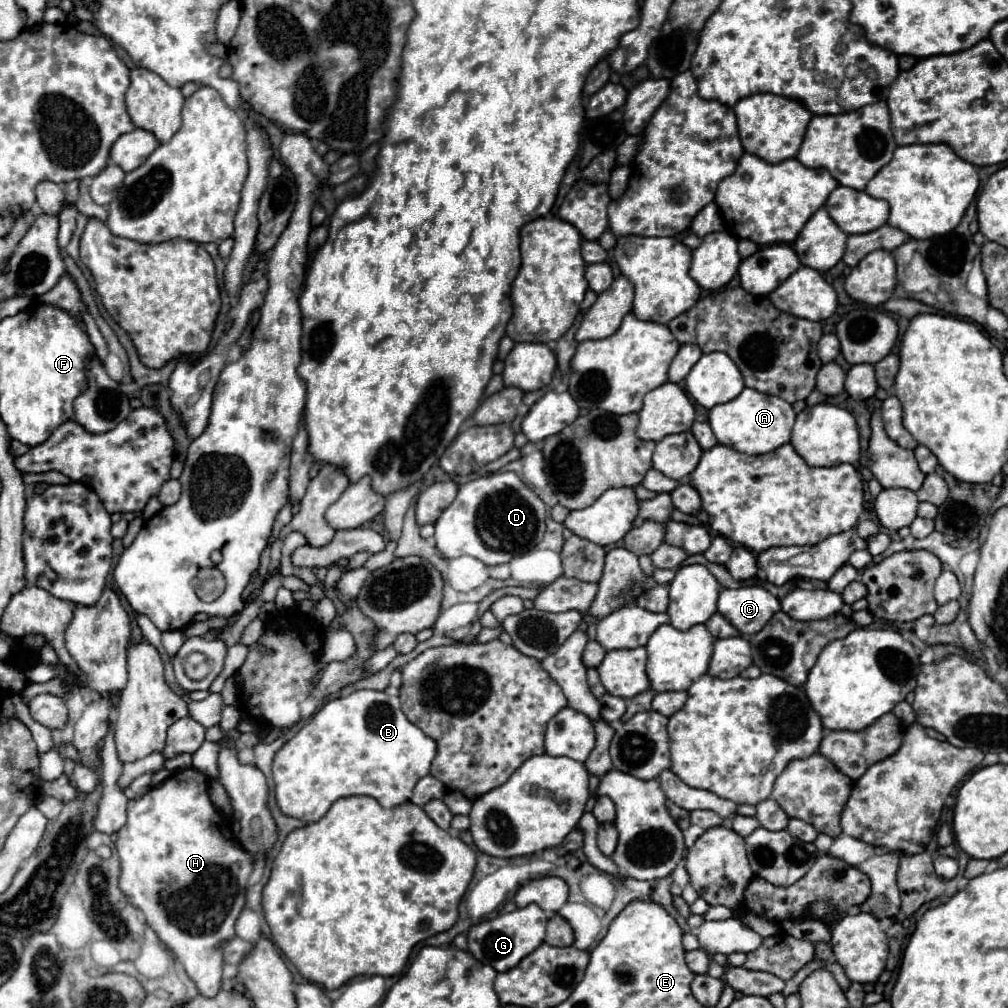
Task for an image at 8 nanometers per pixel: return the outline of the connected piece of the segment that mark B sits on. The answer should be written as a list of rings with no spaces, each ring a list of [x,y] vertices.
[[[357,690],[327,702],[275,754],[273,780],[277,806],[285,816],[317,822],[329,806],[345,796],[371,796],[383,808],[409,802],[415,784],[429,774],[437,742],[425,736],[401,712],[399,696]]]

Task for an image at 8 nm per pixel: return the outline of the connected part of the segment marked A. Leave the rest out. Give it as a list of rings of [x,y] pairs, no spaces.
[[[745,388],[737,398],[725,404],[717,404],[709,412],[709,424],[719,444],[729,446],[737,452],[761,456],[777,450],[791,440],[791,430],[795,424],[795,412],[789,402],[777,396],[761,394],[753,388]]]

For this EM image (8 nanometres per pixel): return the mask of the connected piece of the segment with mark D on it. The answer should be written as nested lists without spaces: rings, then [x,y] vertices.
[[[495,472],[489,476],[481,476],[477,480],[469,480],[467,484],[459,486],[453,504],[435,522],[435,544],[445,558],[459,558],[463,554],[469,554],[487,566],[507,564],[513,558],[533,550],[543,540],[545,512],[547,508],[543,500],[529,486],[525,486],[515,472]]]

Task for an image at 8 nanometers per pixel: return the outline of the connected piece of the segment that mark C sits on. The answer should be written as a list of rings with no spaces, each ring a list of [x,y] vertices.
[[[761,586],[721,590],[717,612],[741,634],[757,634],[781,610],[779,600]]]

